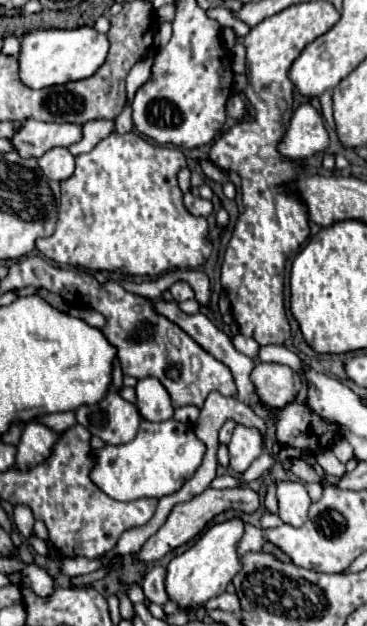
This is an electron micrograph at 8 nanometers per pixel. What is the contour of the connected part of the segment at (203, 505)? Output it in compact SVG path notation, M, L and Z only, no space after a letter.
M206 488L202 494L194 496L190 502L178 504L172 508L168 520L164 522L164 526L142 546L142 550L136 554L136 558L146 560L146 562L156 562L160 558L164 558L168 552L172 552L174 548L186 544L188 540L196 538L210 522L214 516L226 512L226 510L238 510L244 514L254 514L260 506L260 498L252 488L232 488L232 490L214 490L214 488Z

